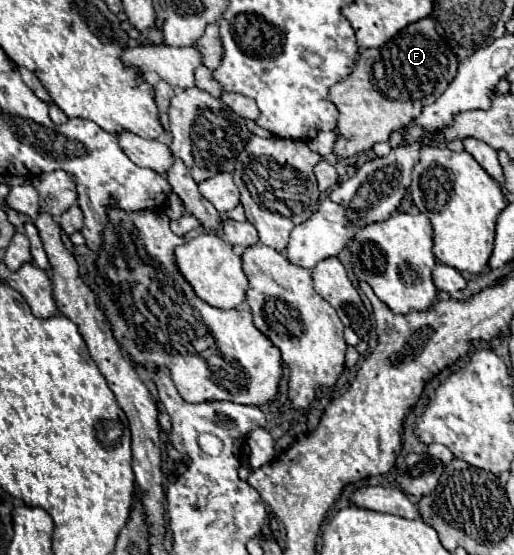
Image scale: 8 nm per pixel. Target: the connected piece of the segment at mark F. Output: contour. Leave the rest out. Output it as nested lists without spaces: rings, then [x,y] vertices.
[[[430,17],[410,23],[380,49],[364,49],[362,55],[358,55],[356,59],[354,71],[344,81],[336,83],[328,93],[328,101],[334,103],[340,113],[334,129],[338,139],[334,143],[332,153],[342,161],[346,157],[354,157],[358,153],[372,149],[374,143],[388,141],[392,131],[400,131],[408,127],[412,119],[416,119],[426,105],[438,99],[438,93],[444,93],[444,89],[450,85],[450,81],[456,75],[456,67],[458,67],[458,59],[448,51],[446,43],[436,33],[434,21]]]

